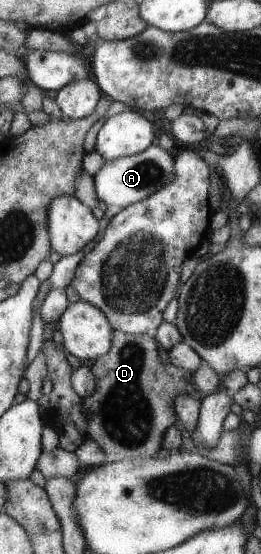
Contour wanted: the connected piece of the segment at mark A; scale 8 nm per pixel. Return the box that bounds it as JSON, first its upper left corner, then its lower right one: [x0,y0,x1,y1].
[93,145,174,208]

